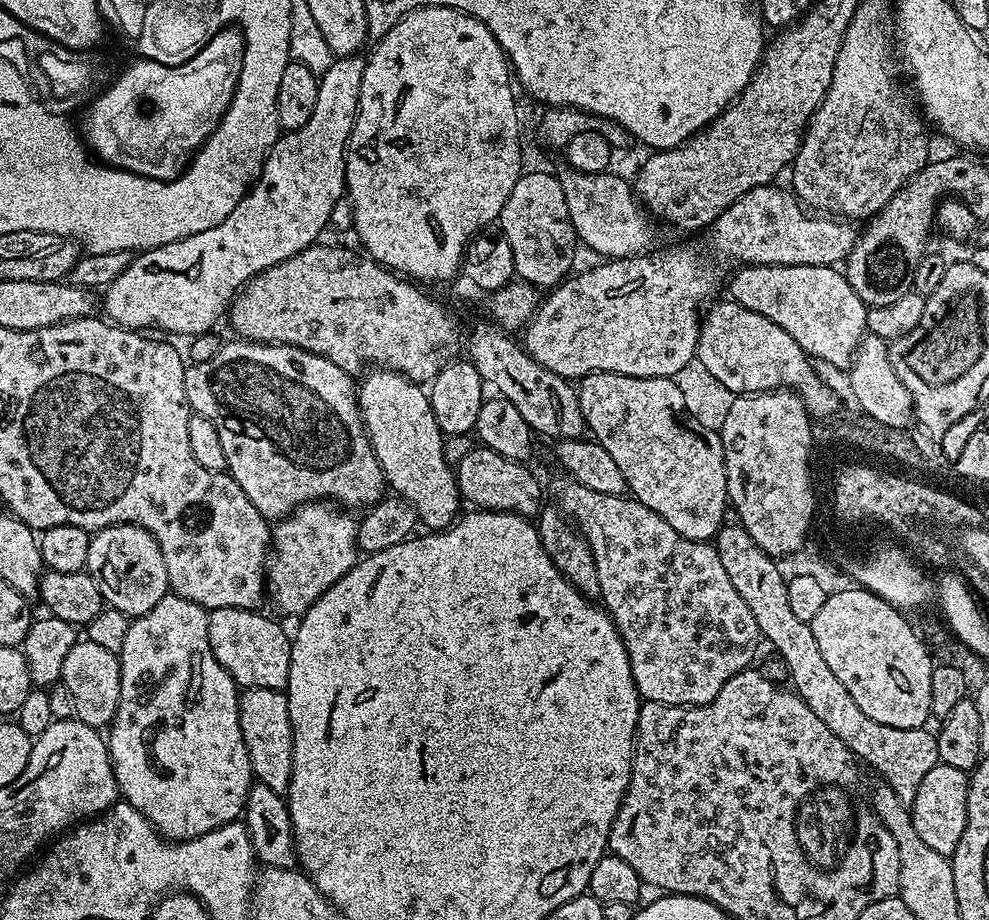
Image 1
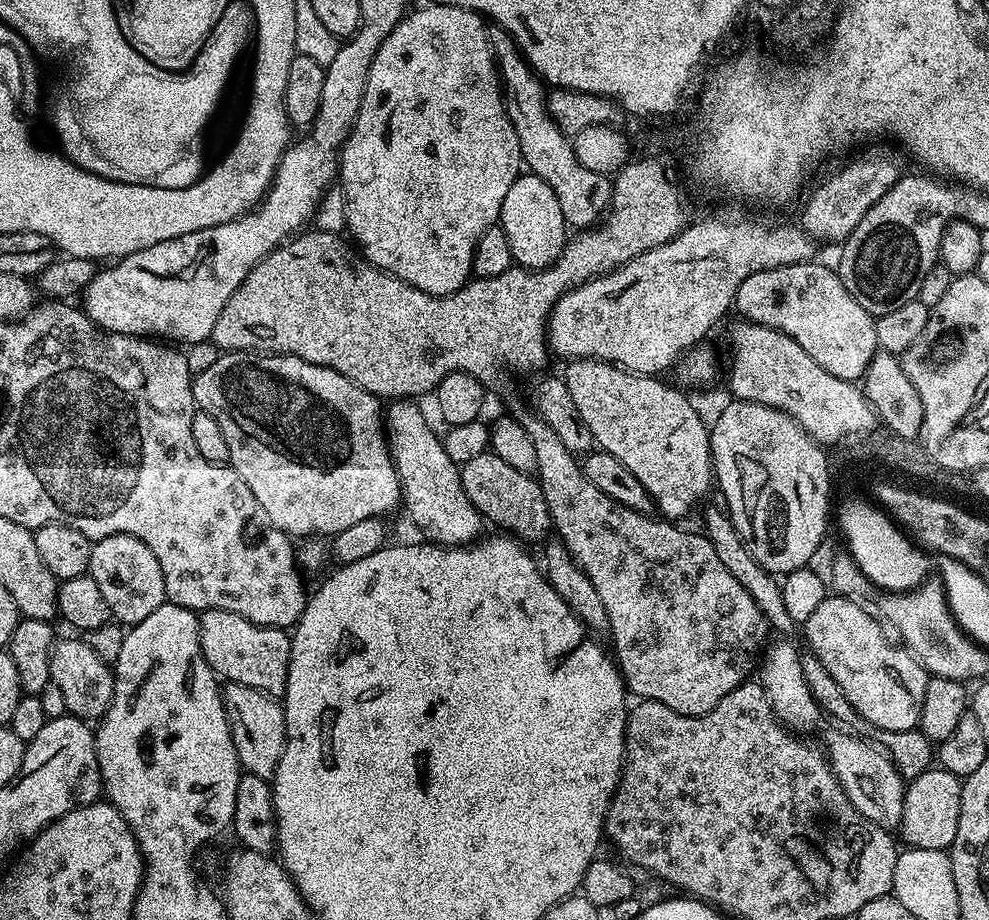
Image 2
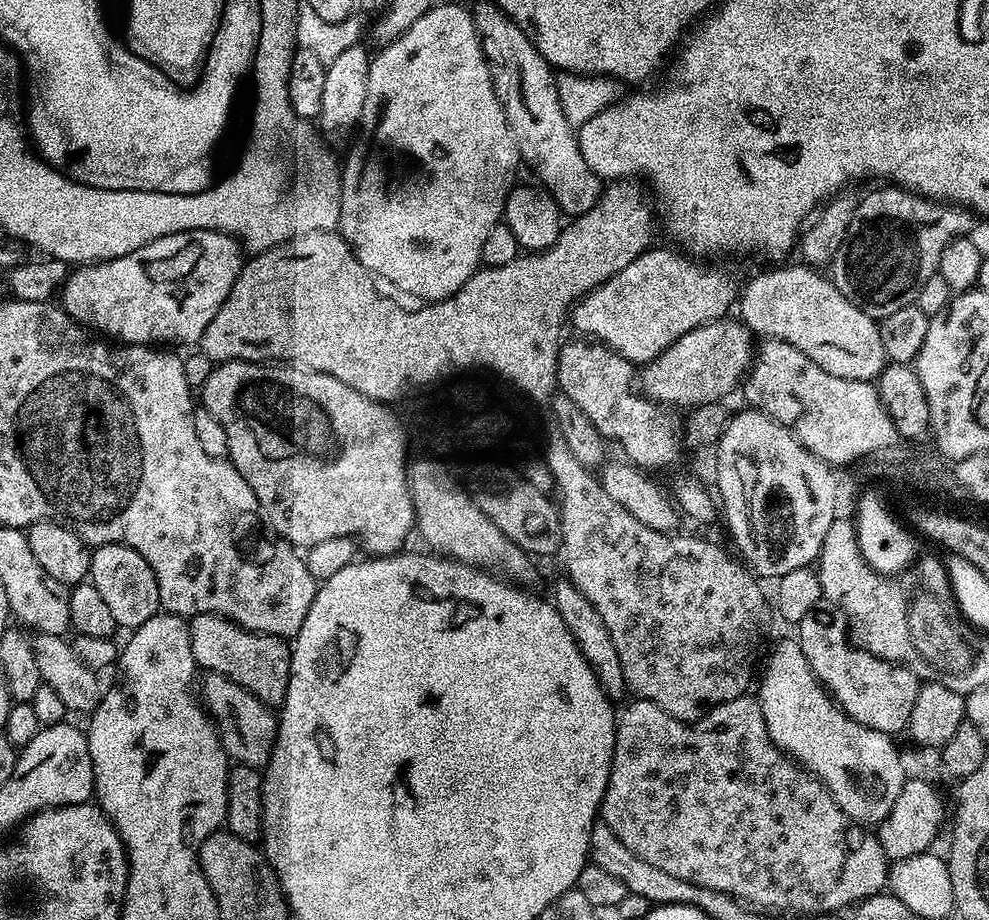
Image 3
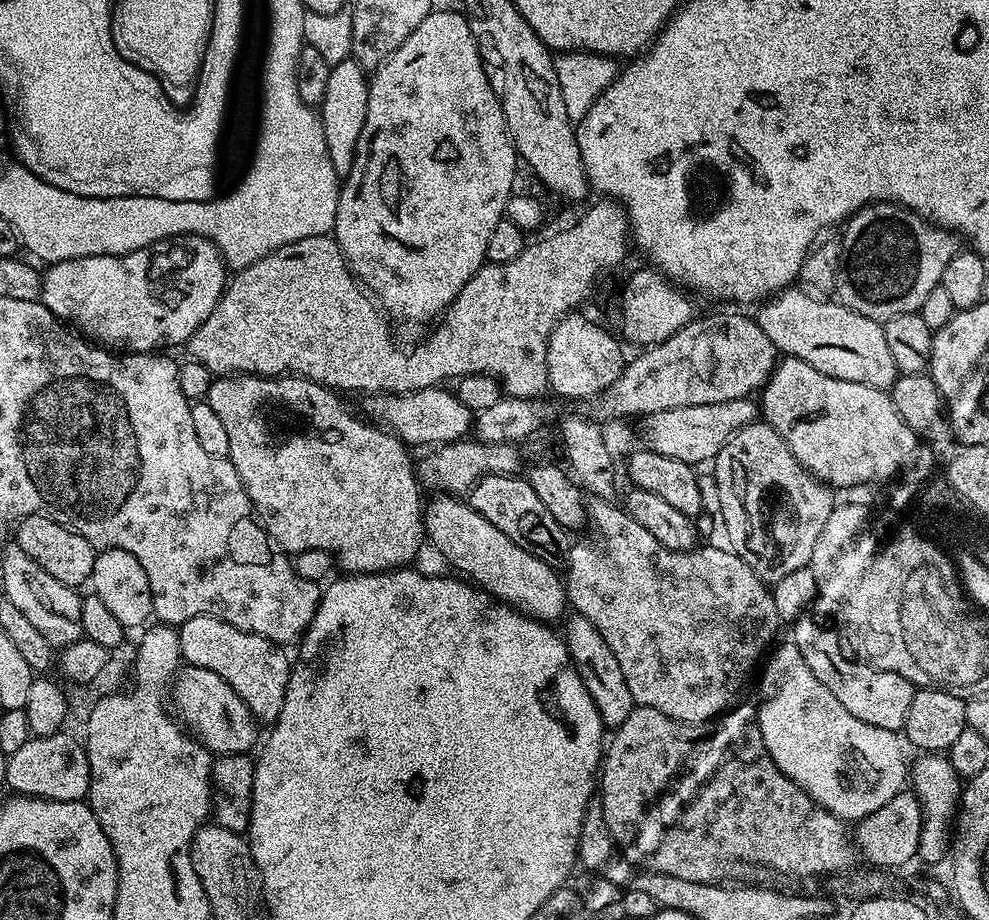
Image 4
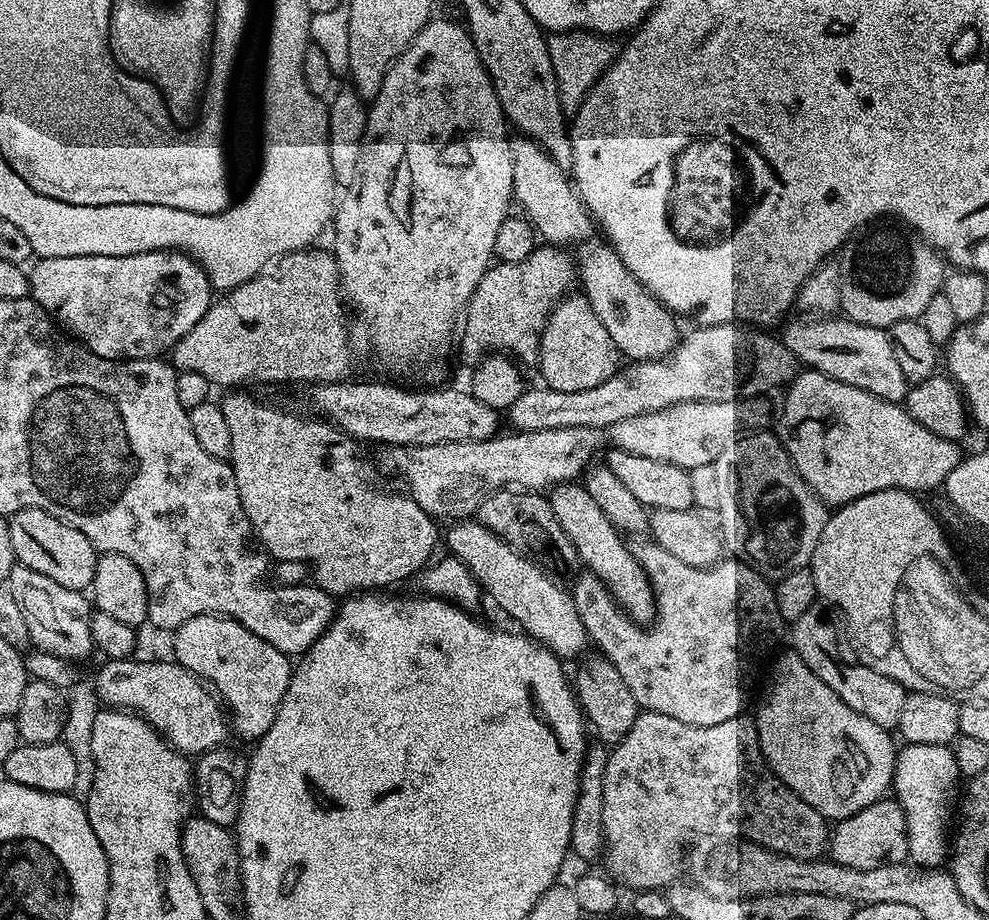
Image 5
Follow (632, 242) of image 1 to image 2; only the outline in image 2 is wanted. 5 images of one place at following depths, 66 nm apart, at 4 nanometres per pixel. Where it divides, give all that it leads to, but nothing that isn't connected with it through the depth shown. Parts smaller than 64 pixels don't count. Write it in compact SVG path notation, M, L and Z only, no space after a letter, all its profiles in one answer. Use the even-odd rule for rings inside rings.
M492 26L488 28L488 40L492 43L492 55L496 57L498 79L504 93L504 110L520 139L520 154L527 171L542 178L554 190L568 226L576 230L593 227L610 207L609 177L578 162L568 133L556 125L548 112L548 92L544 81L528 65L511 36L504 29Z

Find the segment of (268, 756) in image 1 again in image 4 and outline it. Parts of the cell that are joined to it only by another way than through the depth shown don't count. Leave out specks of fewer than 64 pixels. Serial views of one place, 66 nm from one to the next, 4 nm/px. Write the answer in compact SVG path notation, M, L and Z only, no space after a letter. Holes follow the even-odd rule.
M185 663L174 677L170 688L171 703L176 703L174 712L183 727L199 740L209 752L220 756L235 756L251 753L257 747L256 728L258 722L250 714L246 702L230 690L214 670L202 670L198 666Z

